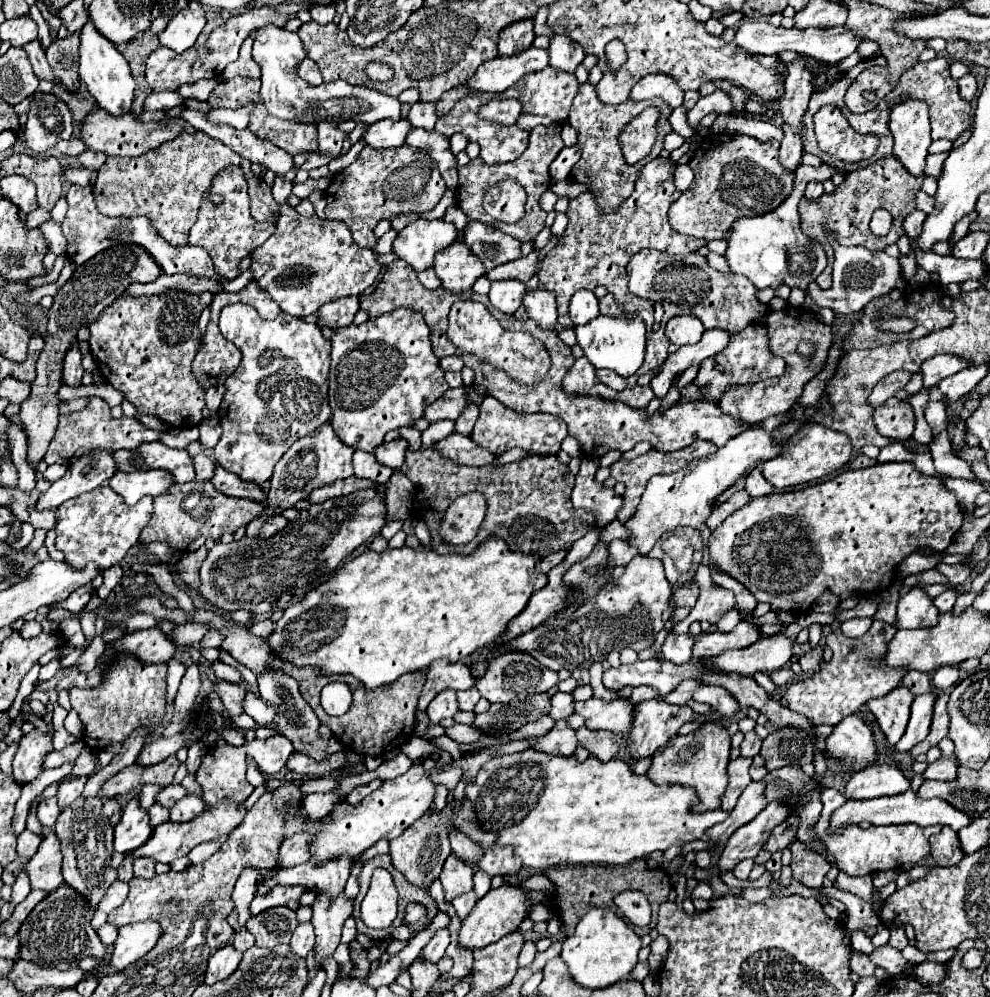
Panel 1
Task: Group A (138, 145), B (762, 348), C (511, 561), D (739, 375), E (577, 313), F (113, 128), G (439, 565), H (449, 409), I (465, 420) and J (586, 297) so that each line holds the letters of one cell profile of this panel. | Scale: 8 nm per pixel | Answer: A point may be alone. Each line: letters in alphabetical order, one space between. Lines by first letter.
A F
B D
C G
E J
H
I

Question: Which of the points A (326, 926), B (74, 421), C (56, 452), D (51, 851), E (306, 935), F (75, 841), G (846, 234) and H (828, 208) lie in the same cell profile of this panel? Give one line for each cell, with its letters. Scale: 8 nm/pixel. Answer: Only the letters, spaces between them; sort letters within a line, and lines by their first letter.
A
B C
D
E
F
G H

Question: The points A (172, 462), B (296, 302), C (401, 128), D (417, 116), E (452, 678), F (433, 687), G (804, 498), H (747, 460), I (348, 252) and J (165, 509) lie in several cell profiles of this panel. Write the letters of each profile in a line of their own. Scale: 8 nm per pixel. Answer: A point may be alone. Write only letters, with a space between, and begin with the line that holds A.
A
B I
C
D
E F
G
H
J

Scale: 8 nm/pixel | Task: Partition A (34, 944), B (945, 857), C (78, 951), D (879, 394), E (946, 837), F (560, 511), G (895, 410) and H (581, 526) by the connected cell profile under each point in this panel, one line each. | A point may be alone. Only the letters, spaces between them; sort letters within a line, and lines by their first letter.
A C
B E
D
F H
G

